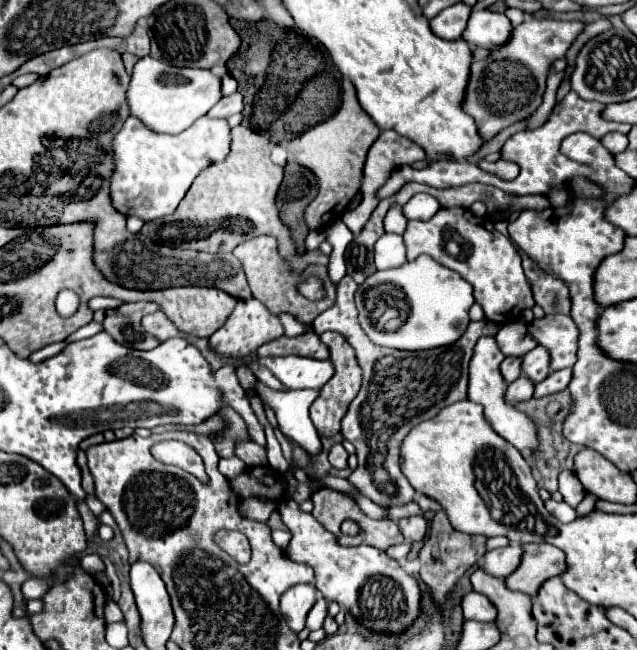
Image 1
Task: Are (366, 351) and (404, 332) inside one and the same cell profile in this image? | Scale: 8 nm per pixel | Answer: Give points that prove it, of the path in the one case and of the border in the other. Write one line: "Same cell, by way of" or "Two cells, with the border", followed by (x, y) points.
Two cells, with the border (358, 312), (358, 320), (363, 331), (377, 345), (405, 351), (422, 351), (441, 347)

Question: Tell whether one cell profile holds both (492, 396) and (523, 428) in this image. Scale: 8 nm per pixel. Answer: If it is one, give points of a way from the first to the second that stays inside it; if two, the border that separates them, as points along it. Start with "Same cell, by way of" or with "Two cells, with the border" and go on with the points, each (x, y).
Same cell, by way of (504, 418)

